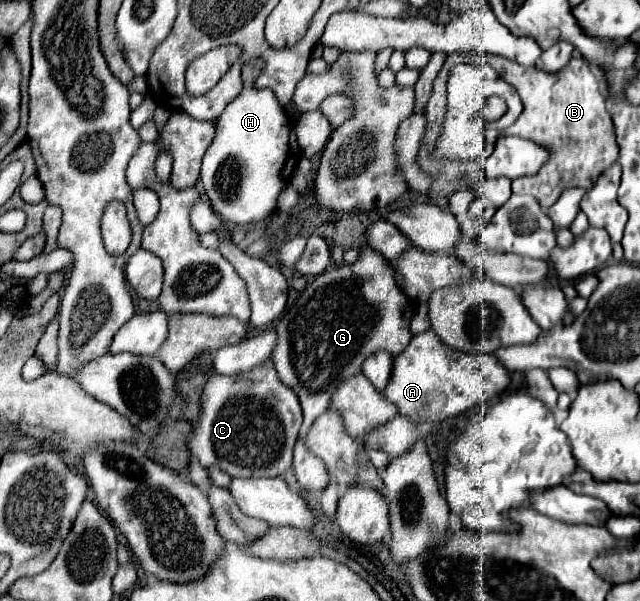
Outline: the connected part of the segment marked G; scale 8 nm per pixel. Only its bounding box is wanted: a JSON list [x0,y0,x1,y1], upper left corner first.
[272,246,414,436]

